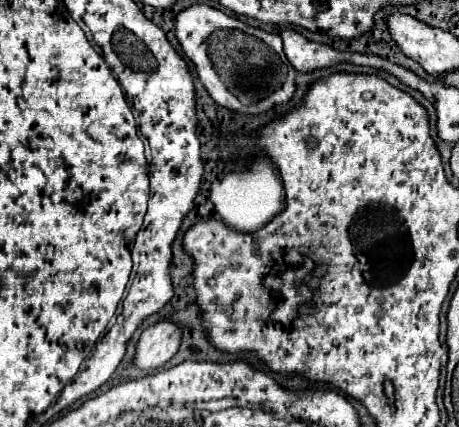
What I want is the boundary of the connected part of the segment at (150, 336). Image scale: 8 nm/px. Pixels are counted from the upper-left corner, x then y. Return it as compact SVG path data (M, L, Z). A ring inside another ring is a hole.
M162 320L154 326L148 326L136 346L134 364L140 370L156 370L166 364L180 348L182 330L170 320Z

